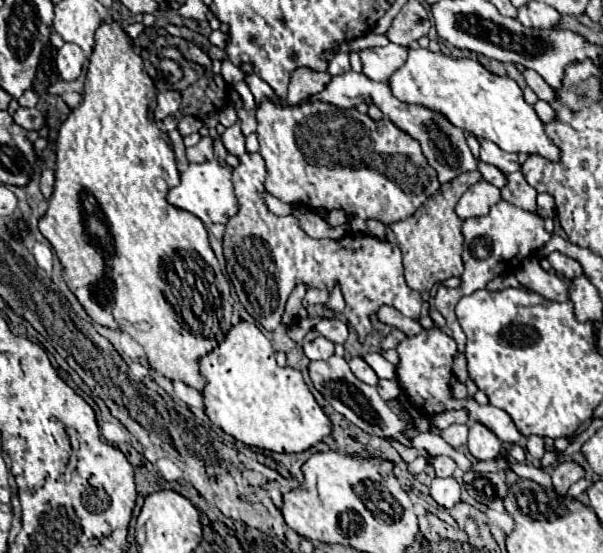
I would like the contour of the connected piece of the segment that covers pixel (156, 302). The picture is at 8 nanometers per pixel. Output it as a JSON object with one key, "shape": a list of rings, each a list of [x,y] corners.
{"shape":[[[111,21],[109,25],[101,25],[95,31],[95,47],[89,57],[89,69],[87,69],[85,87],[83,87],[83,101],[79,107],[71,109],[71,113],[67,115],[67,119],[61,123],[61,129],[59,129],[55,187],[53,187],[53,195],[49,197],[49,207],[47,207],[45,215],[39,219],[39,231],[45,235],[45,239],[53,245],[53,249],[57,253],[61,267],[63,267],[63,279],[65,279],[67,287],[73,291],[73,295],[79,299],[79,303],[83,305],[83,309],[95,323],[109,327],[109,329],[119,327],[121,331],[129,333],[139,345],[143,345],[149,365],[153,369],[163,373],[167,379],[179,379],[185,385],[189,385],[197,391],[203,391],[205,379],[199,373],[197,359],[203,357],[205,353],[209,353],[213,347],[217,347],[217,343],[231,329],[233,299],[229,295],[229,283],[221,273],[217,257],[213,255],[213,249],[209,245],[209,237],[207,237],[207,231],[205,231],[201,219],[197,219],[195,215],[189,215],[189,211],[181,211],[181,209],[173,207],[167,201],[167,191],[159,191],[155,185],[157,179],[165,179],[169,189],[171,189],[171,185],[179,183],[177,181],[179,171],[175,165],[173,149],[171,149],[169,141],[165,141],[163,131],[155,125],[155,117],[153,117],[153,109],[151,109],[151,107],[155,107],[155,95],[157,95],[157,89],[153,85],[153,79],[147,75],[147,71],[143,67],[143,59],[135,53],[133,43],[131,43],[129,35],[123,31],[121,21]]]}

